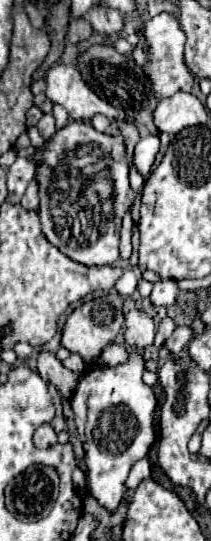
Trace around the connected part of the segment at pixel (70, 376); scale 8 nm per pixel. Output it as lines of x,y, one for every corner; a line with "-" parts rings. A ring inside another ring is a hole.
41,352
41,354
39,354
37,370
39,370
39,376
41,376
43,380
49,380
49,384
53,384
53,386
61,392
61,396
63,396
65,400
71,400
73,388
77,388
79,374
67,370
67,368
55,358
55,354
51,354
51,352

